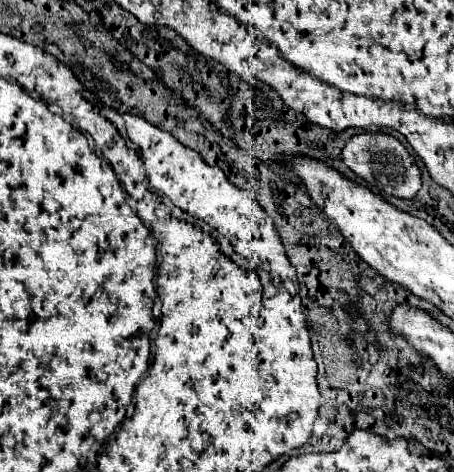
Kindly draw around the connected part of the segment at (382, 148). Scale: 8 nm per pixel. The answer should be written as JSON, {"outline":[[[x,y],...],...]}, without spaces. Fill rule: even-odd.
{"outline":[[[357,134],[347,140],[343,152],[343,162],[365,182],[377,186],[381,192],[397,196],[397,198],[413,198],[421,188],[421,172],[413,160],[413,156],[405,150],[405,146],[389,134]]]}

